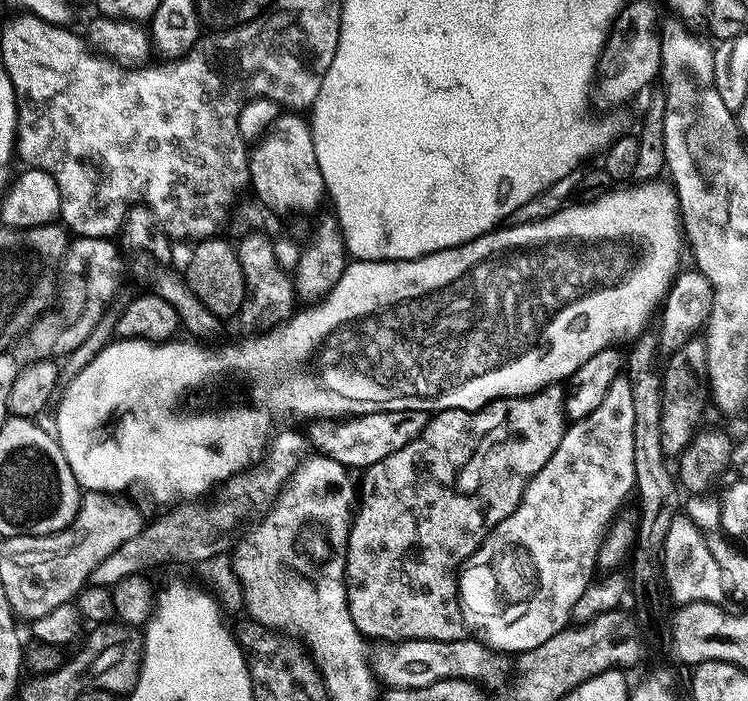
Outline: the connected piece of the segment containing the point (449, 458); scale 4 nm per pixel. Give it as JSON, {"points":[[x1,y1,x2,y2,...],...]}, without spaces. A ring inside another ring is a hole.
{"points":[[549,384,528,396,505,396,492,400,489,404,475,410,471,408,446,408,435,413,425,423,424,431,414,438,402,450,394,450,382,462,374,462,369,468,363,469,361,480,358,480,358,507,354,512,352,532,348,535,348,551,346,553,346,583,348,585,348,609,356,629,376,642,397,642,402,640,442,640,461,641,466,636,464,615,460,612,460,597,458,595,458,573,462,565,469,559,472,543,480,532,480,527,487,520,493,520,493,525,499,526,510,515,524,496,524,487,537,470,545,464,562,442,566,427,564,414,565,389,560,384]]}

